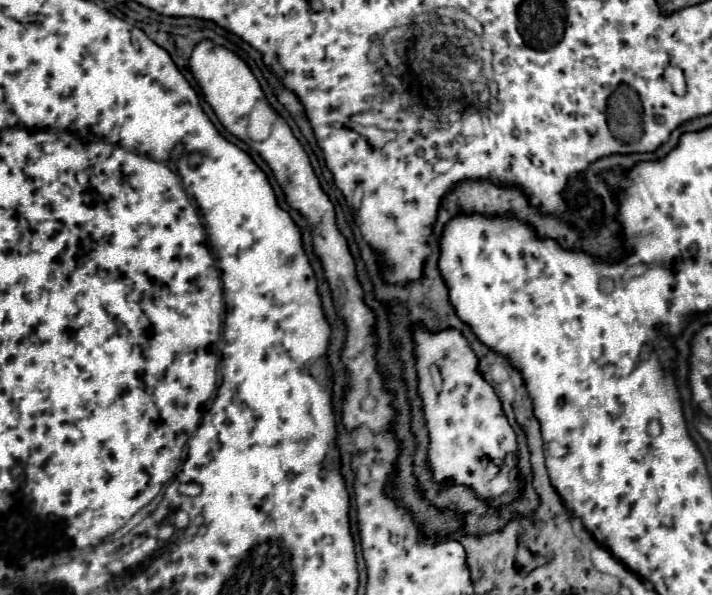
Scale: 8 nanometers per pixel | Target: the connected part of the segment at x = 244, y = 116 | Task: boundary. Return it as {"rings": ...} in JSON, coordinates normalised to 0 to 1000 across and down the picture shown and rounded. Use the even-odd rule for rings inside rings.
{"rings":[[[284,67],[281,74],[275,74],[275,81],[267,94],[267,118],[270,118],[272,131],[278,134],[292,175],[301,182],[312,212],[331,232],[348,239],[348,225],[346,225],[348,192],[351,192],[354,178],[371,165],[371,155],[368,155],[362,134],[357,131],[354,118],[348,114],[348,108],[326,84],[320,84],[315,77],[303,77],[298,67]]]}

